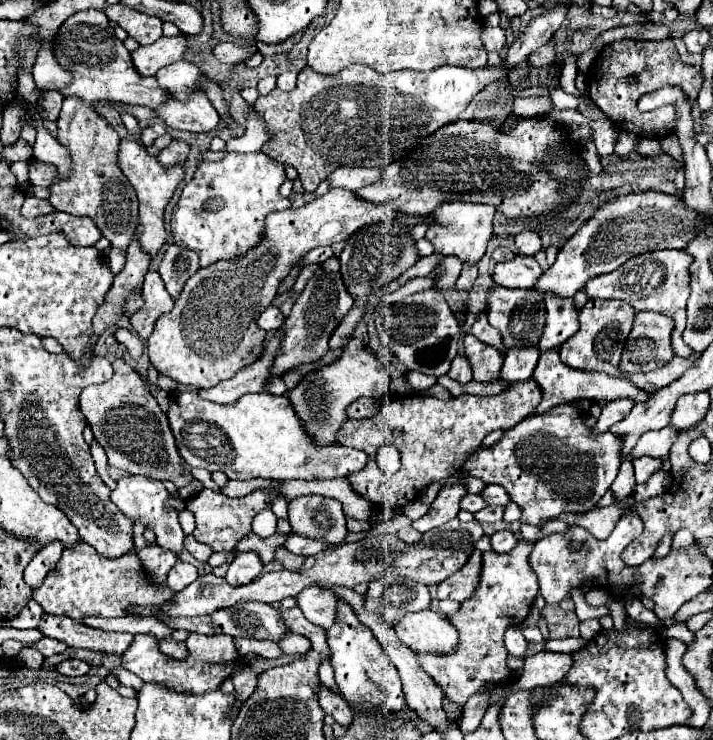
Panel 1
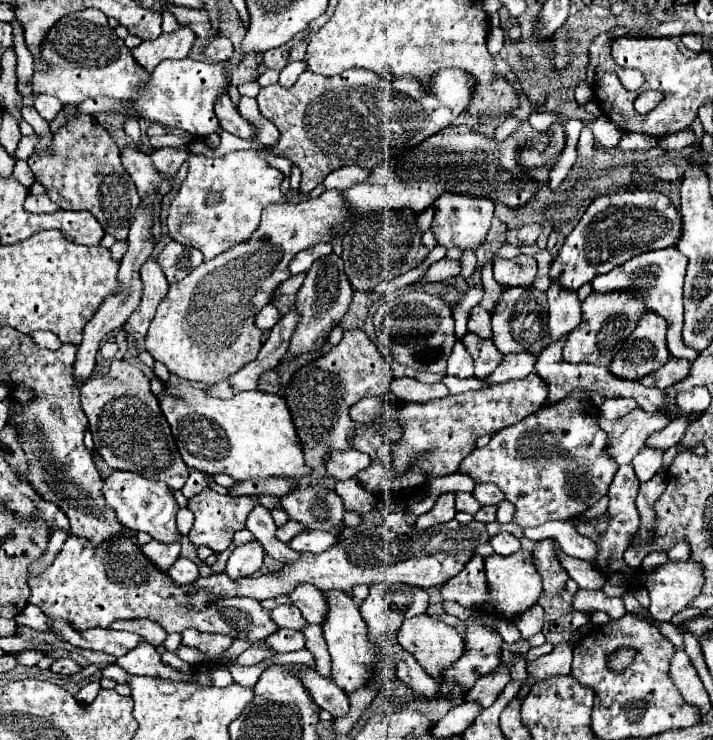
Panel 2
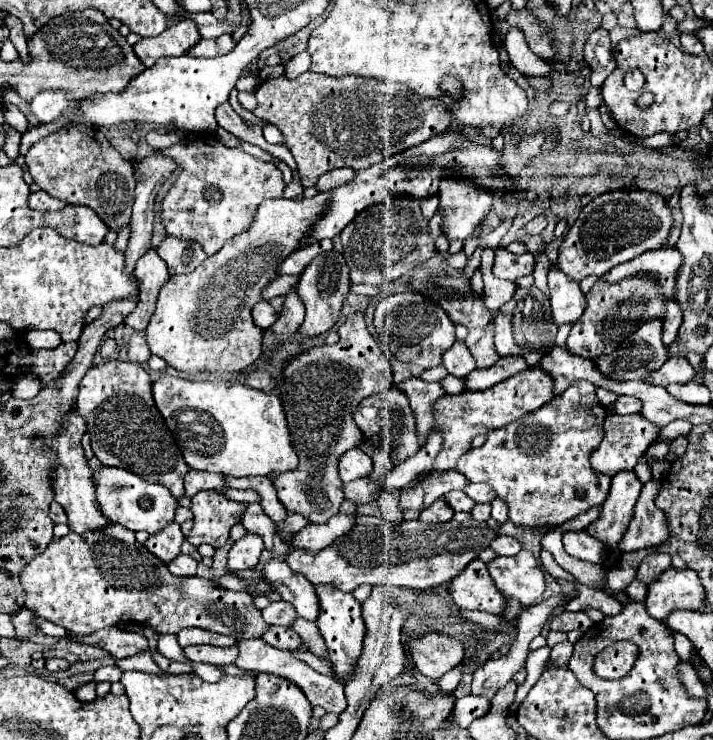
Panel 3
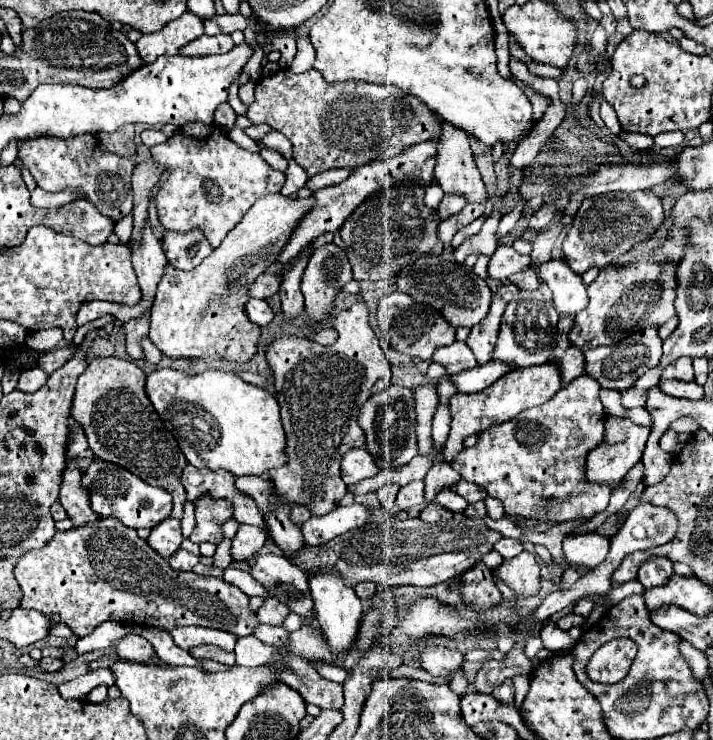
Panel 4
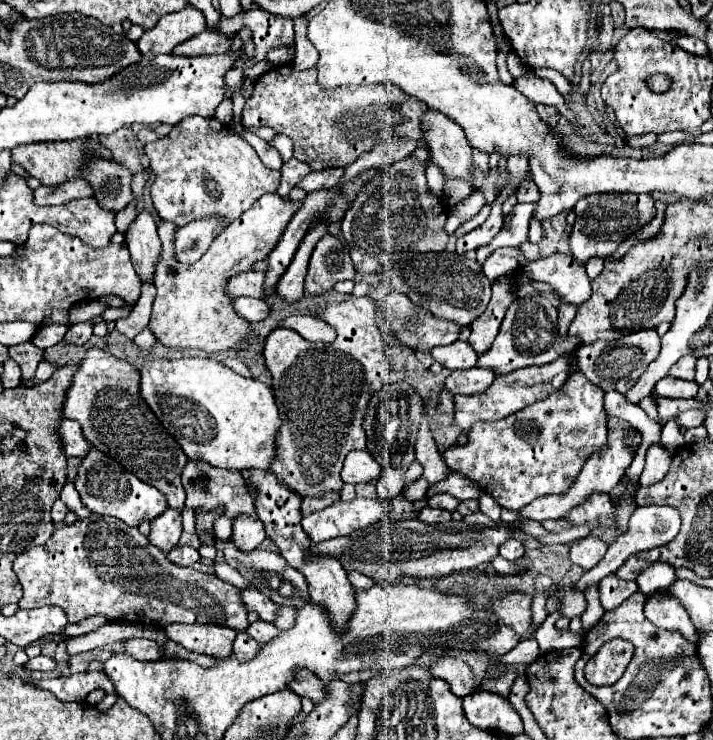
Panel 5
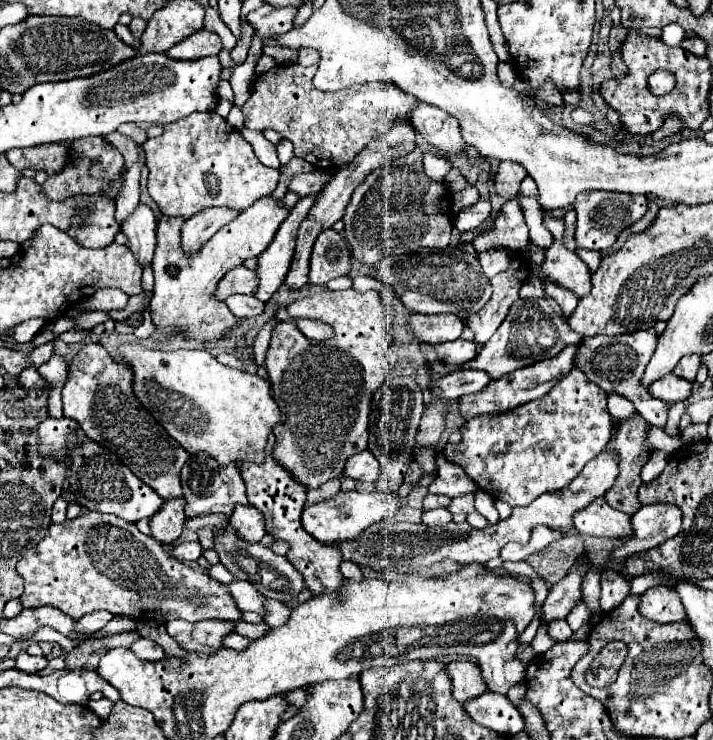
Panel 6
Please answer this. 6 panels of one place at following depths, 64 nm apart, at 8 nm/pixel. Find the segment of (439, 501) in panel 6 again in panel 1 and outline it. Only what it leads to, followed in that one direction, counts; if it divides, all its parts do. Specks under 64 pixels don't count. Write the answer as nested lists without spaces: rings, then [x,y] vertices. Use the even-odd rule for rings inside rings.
[[[466,494],[466,496],[462,496],[462,500],[460,500],[460,510],[472,512],[472,514],[476,514],[478,510],[482,510],[484,506],[486,506],[486,504],[484,504],[484,500],[480,500],[478,494]]]

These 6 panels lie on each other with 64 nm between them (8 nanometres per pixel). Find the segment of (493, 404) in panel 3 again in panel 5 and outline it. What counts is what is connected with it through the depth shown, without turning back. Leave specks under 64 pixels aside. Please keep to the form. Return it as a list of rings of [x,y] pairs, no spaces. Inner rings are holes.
[[[572,352],[562,354],[554,362],[544,364],[544,366],[528,366],[528,368],[510,372],[508,376],[496,376],[496,380],[490,384],[490,388],[482,394],[454,396],[454,424],[462,432],[468,432],[468,428],[476,420],[500,420],[538,400],[544,400],[550,396],[550,392],[558,390],[564,384],[564,380],[570,376],[570,370],[572,370]]]

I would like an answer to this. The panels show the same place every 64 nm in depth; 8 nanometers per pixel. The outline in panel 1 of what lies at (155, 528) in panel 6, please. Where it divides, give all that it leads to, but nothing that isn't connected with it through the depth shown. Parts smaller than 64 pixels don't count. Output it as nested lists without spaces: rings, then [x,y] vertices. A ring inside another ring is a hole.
[[[148,544],[146,548],[138,550],[138,556],[146,568],[146,572],[152,576],[152,580],[164,582],[168,570],[176,564],[178,556],[172,550],[160,548],[158,544]]]

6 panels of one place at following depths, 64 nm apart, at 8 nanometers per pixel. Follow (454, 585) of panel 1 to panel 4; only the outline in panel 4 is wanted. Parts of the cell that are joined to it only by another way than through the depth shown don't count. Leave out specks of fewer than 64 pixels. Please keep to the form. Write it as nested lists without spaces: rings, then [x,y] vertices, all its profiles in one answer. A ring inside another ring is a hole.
[[[484,562],[476,564],[476,568],[470,568],[466,574],[460,576],[460,580],[462,580],[464,602],[468,602],[480,610],[500,604],[502,594],[494,586],[492,570]]]

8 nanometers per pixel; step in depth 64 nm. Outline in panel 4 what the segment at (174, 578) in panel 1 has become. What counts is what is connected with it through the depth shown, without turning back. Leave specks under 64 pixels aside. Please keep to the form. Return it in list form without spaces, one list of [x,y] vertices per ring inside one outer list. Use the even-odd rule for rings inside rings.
[[[176,550],[170,558],[168,558],[170,566],[176,568],[176,570],[192,570],[198,562],[200,562],[200,556],[188,552],[188,550]]]

